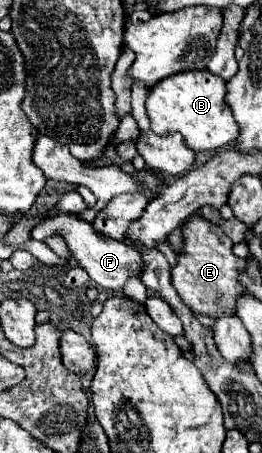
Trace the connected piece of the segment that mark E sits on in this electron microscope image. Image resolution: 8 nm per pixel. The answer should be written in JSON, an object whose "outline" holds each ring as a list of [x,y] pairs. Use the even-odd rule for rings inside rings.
{"outline":[[[196,214],[196,218],[190,218],[184,224],[182,250],[176,254],[176,266],[172,268],[172,286],[182,302],[194,312],[202,312],[210,318],[218,314],[218,310],[234,312],[234,302],[244,294],[242,286],[238,286],[238,270],[242,270],[242,266],[246,266],[246,260],[232,254],[232,240],[220,226]]]}

